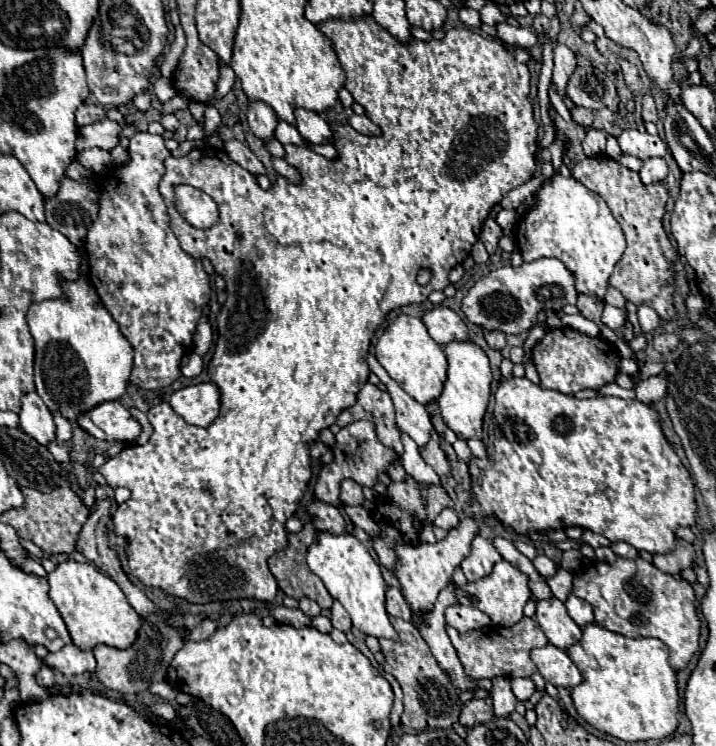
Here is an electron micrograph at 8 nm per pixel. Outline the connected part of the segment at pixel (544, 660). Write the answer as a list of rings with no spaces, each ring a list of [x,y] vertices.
[[[548,644],[544,648],[534,648],[530,656],[544,680],[554,684],[556,688],[574,688],[582,682],[582,674],[578,672],[576,664],[570,660],[566,650]]]

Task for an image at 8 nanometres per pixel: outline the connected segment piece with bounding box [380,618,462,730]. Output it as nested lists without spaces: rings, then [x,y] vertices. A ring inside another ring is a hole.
[[[392,618],[390,620],[394,630],[398,632],[398,640],[386,640],[380,638],[382,654],[386,656],[384,662],[384,672],[392,674],[402,692],[404,692],[404,714],[402,714],[402,724],[410,726],[414,730],[428,730],[428,728],[450,728],[454,722],[458,722],[462,702],[458,698],[458,690],[450,684],[448,674],[444,674],[430,654],[430,648],[426,646],[424,638],[416,630],[412,622],[406,622],[402,618]]]

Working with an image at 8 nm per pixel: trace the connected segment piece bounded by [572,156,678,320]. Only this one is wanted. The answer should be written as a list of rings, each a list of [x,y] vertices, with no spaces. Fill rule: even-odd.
[[[592,156],[584,158],[582,162],[576,162],[572,168],[572,176],[588,190],[604,198],[604,202],[608,204],[608,208],[612,210],[614,218],[620,222],[626,234],[628,248],[610,276],[610,286],[620,290],[628,302],[638,306],[646,304],[654,308],[660,318],[672,320],[676,314],[672,264],[678,258],[678,254],[662,226],[662,216],[666,212],[666,202],[670,198],[666,184],[654,182],[646,186],[642,184],[638,172],[628,170],[610,156]]]

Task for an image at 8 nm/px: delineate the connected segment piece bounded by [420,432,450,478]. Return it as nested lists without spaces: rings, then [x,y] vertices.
[[[432,432],[430,444],[428,444],[420,454],[422,454],[422,458],[436,470],[438,476],[442,476],[442,478],[448,478],[448,476],[450,476],[450,462],[448,462],[446,452],[444,452],[442,446],[440,446],[440,436],[438,436],[436,432]]]

